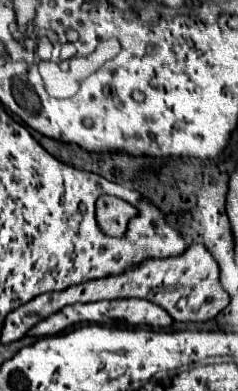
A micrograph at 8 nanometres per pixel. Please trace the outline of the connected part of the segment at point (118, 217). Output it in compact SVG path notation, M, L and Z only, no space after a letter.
M103 195L97 199L97 221L111 237L121 237L127 231L129 221L136 216L137 208L119 197Z

